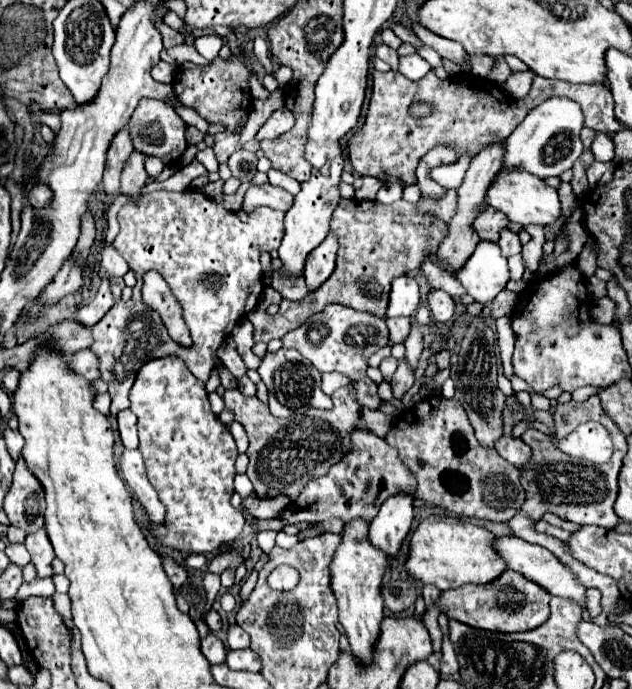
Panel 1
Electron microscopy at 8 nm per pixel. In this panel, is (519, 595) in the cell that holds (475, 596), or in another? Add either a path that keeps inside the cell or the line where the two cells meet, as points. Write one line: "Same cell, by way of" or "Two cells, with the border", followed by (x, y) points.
Same cell, by way of (502, 597)

